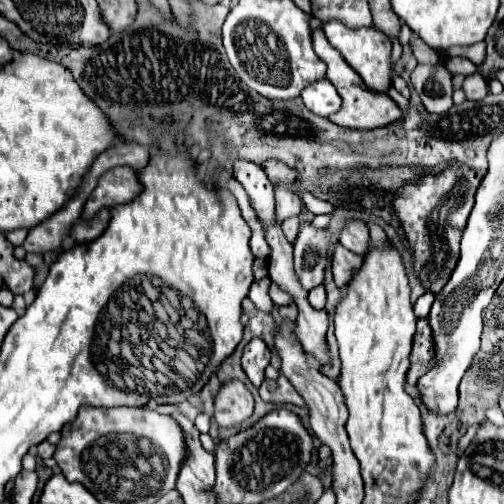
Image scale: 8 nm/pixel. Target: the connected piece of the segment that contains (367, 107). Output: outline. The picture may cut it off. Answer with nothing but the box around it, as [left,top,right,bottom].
[311,29,403,129]

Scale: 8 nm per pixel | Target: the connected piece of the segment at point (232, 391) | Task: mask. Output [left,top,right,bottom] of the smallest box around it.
[213,379,253,427]

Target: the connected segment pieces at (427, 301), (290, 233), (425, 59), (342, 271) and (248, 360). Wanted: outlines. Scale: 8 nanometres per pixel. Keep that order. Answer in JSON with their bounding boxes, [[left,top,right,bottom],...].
[[413,293,433,319],[283,217,299,243],[409,37,445,65],[331,243,363,289],[241,337,271,387]]

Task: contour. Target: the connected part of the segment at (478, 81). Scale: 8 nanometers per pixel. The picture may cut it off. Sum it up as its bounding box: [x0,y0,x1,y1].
[463,73,489,101]

